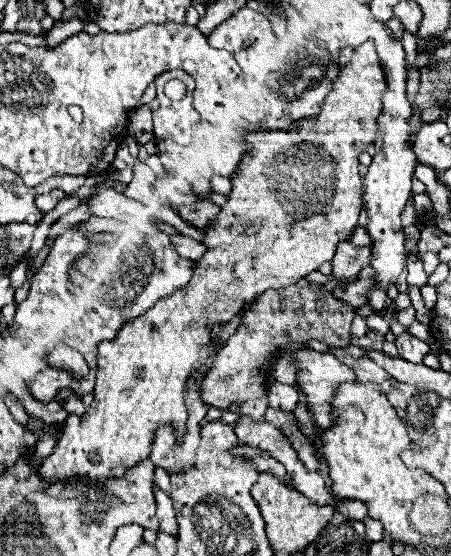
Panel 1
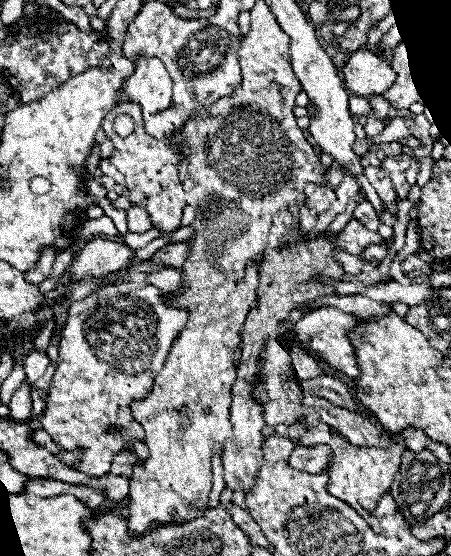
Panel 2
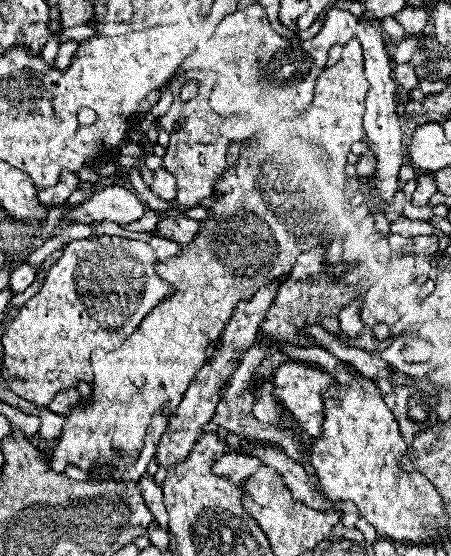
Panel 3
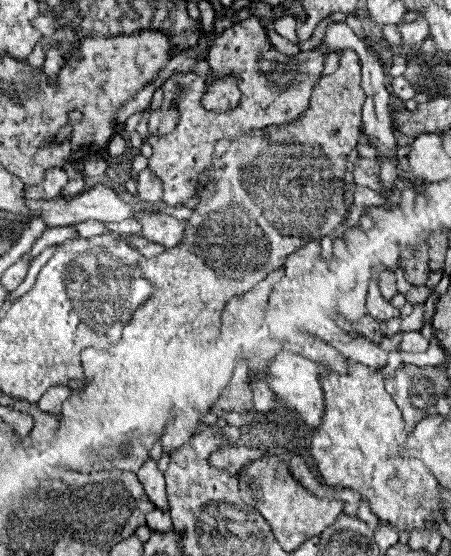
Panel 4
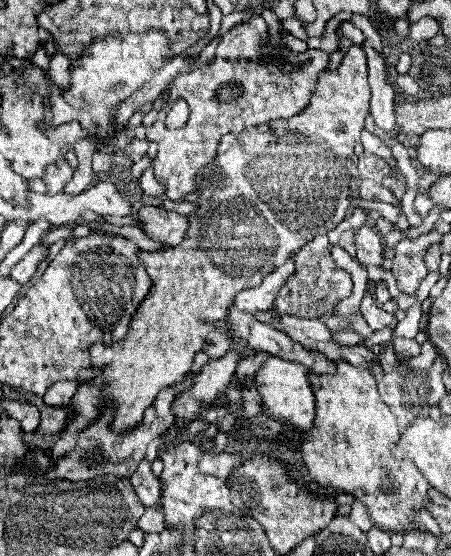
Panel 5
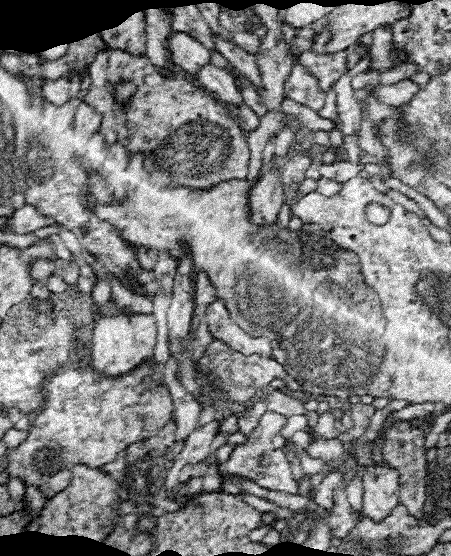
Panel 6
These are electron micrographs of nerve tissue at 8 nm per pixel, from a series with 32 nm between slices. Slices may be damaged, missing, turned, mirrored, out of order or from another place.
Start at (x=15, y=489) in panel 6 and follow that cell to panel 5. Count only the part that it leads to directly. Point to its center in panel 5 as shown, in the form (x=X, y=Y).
(x=424, y=518)

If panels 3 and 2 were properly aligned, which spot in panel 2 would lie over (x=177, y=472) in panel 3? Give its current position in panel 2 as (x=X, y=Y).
(x=253, y=485)

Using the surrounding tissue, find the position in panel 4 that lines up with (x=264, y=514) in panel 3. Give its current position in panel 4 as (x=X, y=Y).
(x=267, y=504)

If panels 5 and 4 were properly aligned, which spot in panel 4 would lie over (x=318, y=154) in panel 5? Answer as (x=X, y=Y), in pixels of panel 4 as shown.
(x=311, y=159)

